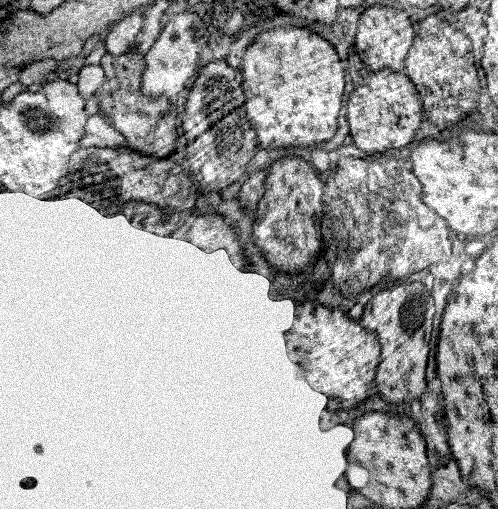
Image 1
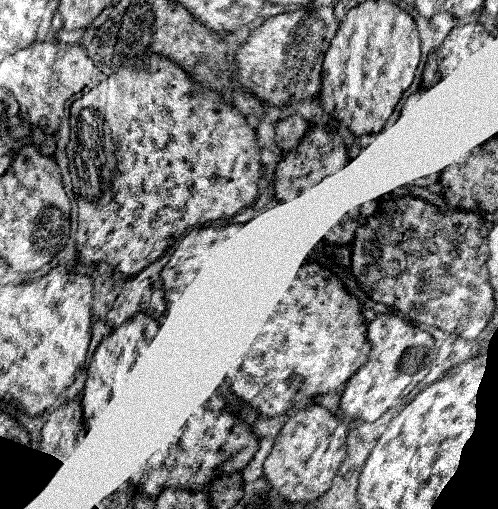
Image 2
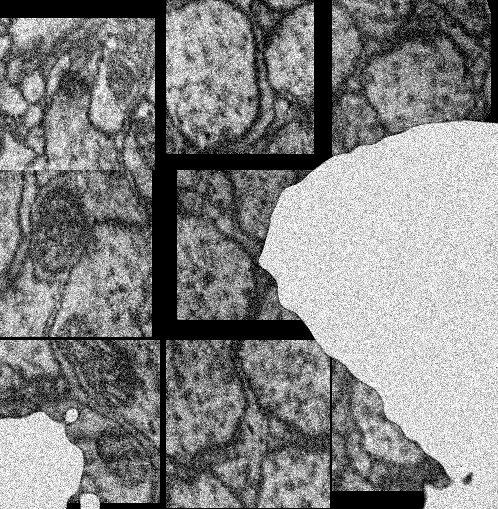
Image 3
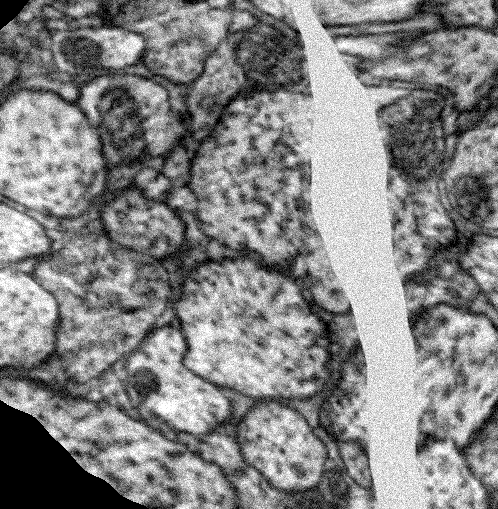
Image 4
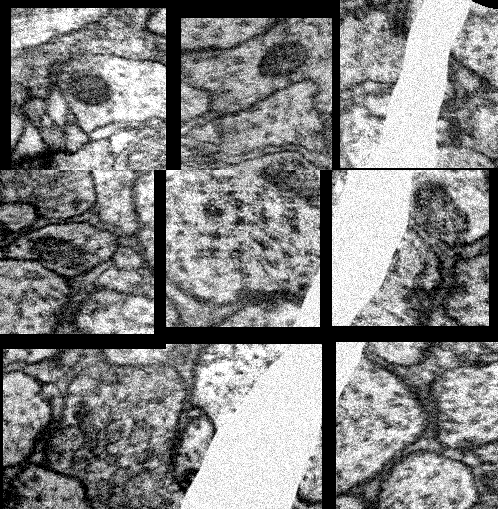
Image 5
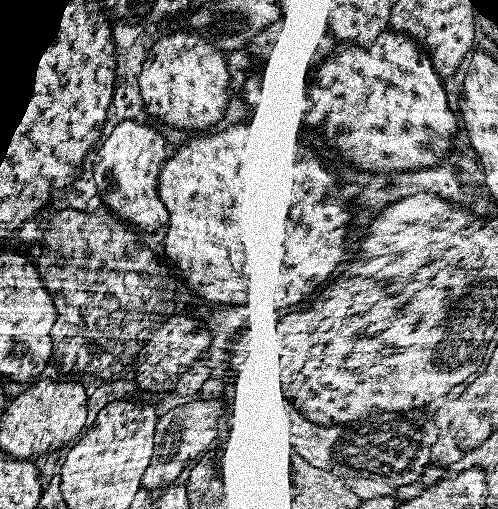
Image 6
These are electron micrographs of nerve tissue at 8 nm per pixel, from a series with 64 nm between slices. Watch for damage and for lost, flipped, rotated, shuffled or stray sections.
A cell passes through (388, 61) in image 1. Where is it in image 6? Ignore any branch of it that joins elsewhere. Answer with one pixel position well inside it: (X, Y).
(3, 493)

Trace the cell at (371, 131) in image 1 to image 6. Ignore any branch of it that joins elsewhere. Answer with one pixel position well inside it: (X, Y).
(46, 416)

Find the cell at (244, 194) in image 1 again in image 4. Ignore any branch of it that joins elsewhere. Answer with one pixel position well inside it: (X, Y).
(158, 189)

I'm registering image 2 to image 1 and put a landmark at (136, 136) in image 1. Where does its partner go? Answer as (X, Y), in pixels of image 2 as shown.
(195, 4)

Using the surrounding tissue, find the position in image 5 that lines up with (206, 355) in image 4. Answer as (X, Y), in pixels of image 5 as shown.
(314, 477)

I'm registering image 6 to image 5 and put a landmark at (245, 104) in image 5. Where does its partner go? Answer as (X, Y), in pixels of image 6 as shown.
(492, 439)

